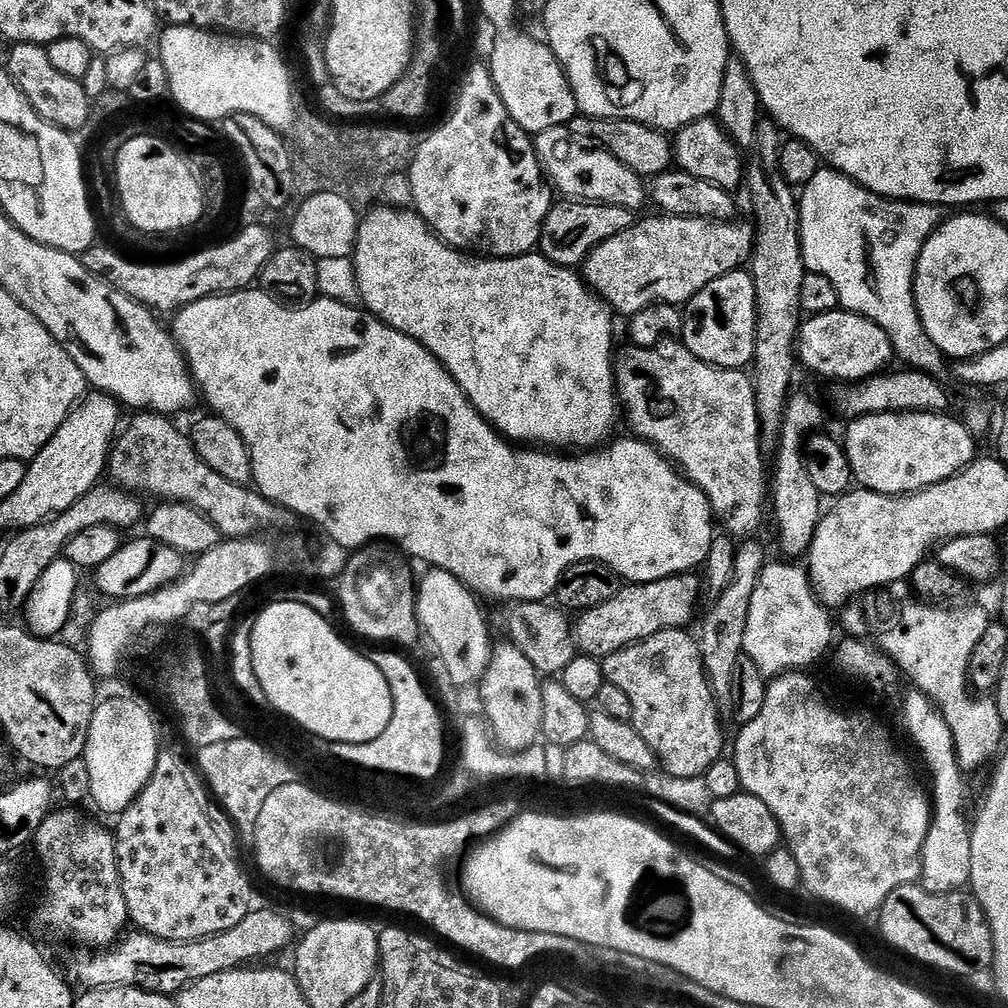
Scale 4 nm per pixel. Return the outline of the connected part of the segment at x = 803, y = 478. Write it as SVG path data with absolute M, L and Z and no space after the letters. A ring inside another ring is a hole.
M797 391L789 395L784 425L780 431L780 447L774 453L776 469L770 472L770 512L776 515L776 528L780 531L780 548L785 557L803 557L814 542L814 534L820 525L822 497L818 486L810 482L808 467L804 464L803 451L809 436L821 431L824 408L812 396Z

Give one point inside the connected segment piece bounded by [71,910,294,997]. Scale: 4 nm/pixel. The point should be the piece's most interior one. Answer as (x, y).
(166, 967)

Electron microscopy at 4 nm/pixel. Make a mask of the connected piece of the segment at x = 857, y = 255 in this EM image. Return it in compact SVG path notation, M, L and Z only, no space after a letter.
M821 166L818 174L814 174L814 178L810 178L810 182L799 193L798 199L800 202L800 245L802 246L805 269L814 274L822 274L826 278L830 278L830 282L834 282L834 290L838 290L840 308L843 311L870 318L870 322L878 322L878 326L882 326L882 330L886 330L886 334L890 338L893 353L899 359L901 356L908 363L905 365L909 369L917 372L926 372L929 376L937 378L943 377L946 357L943 352L938 350L938 346L934 346L930 334L926 334L926 330L922 326L922 318L918 314L918 306L916 305L916 263L922 254L922 246L926 246L928 239L936 233L936 229L942 223L941 209L934 204L914 204L911 200L887 200L885 196L879 196L870 190L866 190L861 184L856 184L849 176L844 176L841 172L836 171L835 168L827 166Z

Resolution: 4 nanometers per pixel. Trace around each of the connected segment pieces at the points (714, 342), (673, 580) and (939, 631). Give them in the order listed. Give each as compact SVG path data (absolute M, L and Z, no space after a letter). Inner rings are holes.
M737 270L710 282L683 305L684 344L702 362L715 368L747 369L756 358L756 291L752 273Z
M696 574L671 576L645 584L625 583L610 602L602 602L602 606L579 613L577 620L580 621L574 624L577 649L583 655L603 658L667 628L684 628L696 612L700 592L702 596L702 580Z
M904 582L891 585L891 592L894 599L904 601L893 624L877 626L875 647L890 657L903 679L905 676L912 683L911 687L921 692L942 713L946 726L950 726L950 734L954 734L960 771L971 774L988 763L991 765L1001 751L1006 725L998 714L995 699L977 698L968 683L970 654L974 654L974 646L978 646L990 623L987 610L976 604L968 604L965 608L940 608L944 606L920 598L908 600L914 592Z

